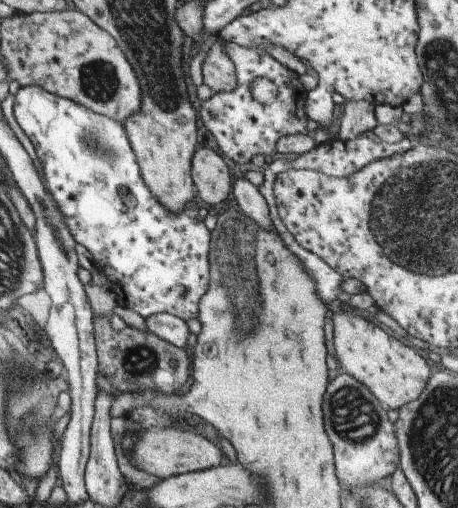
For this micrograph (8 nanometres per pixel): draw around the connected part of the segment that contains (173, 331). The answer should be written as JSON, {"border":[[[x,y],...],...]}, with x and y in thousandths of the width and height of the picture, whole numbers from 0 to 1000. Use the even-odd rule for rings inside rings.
{"border":[[[345,616],[317,628],[328,656],[336,656],[354,669],[400,685],[410,677],[417,650],[404,630],[367,616]]]}

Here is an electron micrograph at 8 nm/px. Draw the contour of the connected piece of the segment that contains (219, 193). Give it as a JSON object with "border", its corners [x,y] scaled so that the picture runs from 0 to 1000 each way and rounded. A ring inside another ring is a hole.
{"border":[[[441,289],[426,295],[417,344],[428,382],[452,406],[480,402],[498,390],[507,372],[502,327],[463,291]]]}

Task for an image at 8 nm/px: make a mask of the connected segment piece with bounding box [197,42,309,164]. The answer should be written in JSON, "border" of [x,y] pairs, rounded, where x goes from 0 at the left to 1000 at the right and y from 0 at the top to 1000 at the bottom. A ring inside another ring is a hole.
{"border":[[[491,83],[487,98],[511,124],[520,169],[509,179],[469,183],[463,193],[441,201],[430,224],[467,266],[491,307],[511,319],[537,323],[559,303],[598,303],[609,272],[644,264],[668,266],[668,238],[675,234],[666,219],[670,179],[659,171],[653,148],[598,116],[572,93],[544,96]],[[559,156],[585,156],[603,167],[607,189],[600,205],[574,207],[552,191],[550,163]]]}

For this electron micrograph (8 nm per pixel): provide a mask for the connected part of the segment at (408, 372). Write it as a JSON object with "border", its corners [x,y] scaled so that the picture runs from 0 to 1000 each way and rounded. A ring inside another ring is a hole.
{"border":[[[742,610],[729,616],[729,681],[742,720],[797,756],[838,803],[867,803],[908,787],[930,764],[939,722],[930,709],[849,661],[834,646],[782,622],[777,610]]]}

